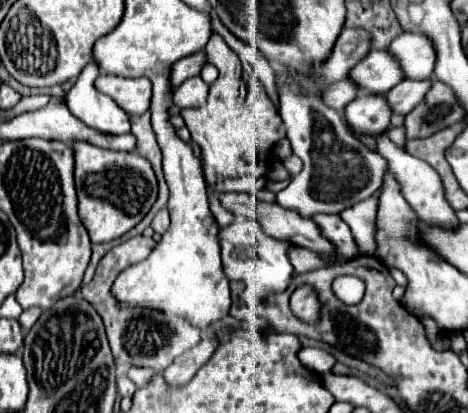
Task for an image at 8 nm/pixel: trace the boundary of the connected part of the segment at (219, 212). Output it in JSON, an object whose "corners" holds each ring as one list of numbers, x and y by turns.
{"corners":[[217,191,211,195,211,199,209,199,209,207,211,207,211,211,213,211,213,217,217,219,217,223,223,227,227,227,227,223,232,223,233,214,231,211,227,211,221,203,219,203,219,197,217,197]]}

